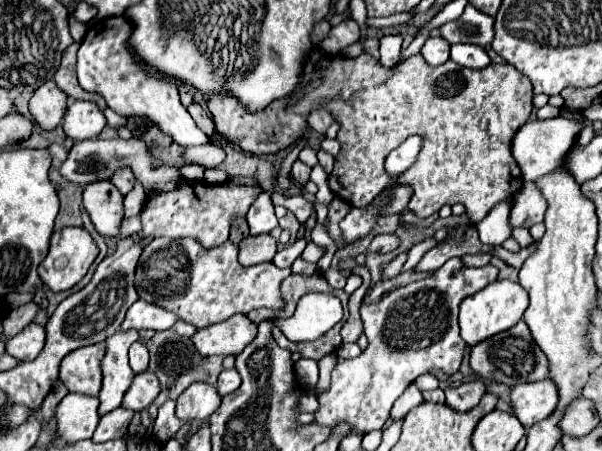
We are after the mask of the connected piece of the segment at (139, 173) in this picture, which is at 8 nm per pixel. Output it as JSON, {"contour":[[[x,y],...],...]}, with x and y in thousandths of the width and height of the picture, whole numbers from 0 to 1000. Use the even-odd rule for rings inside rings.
{"contour":[[[153,306],[153,310],[123,315],[123,324],[113,337],[113,350],[103,359],[103,368],[96,373],[96,381],[110,399],[116,399],[116,404],[143,412],[143,408],[159,404],[159,399],[179,399],[196,368],[216,368],[219,381],[223,381],[223,390],[236,404],[236,412],[239,412],[243,426],[246,421],[286,421],[286,417],[296,412],[299,399],[306,399],[299,390],[299,381],[296,381],[296,368],[279,368],[279,364],[269,364],[262,373],[252,368],[249,364],[246,328],[229,306],[219,306],[219,310],[203,310],[203,306],[166,310],[166,306]]]}

